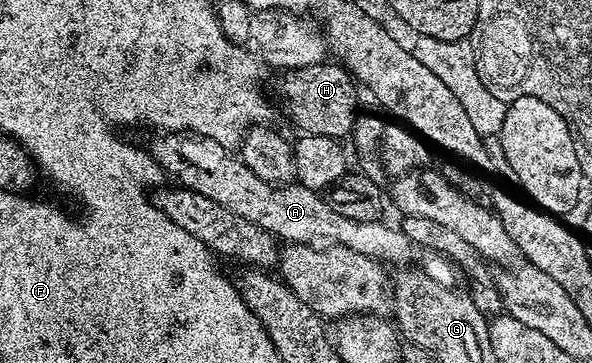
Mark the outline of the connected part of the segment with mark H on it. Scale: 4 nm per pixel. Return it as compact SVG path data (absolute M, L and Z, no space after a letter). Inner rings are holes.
M323 62L291 68L279 76L282 76L278 80L278 100L282 103L282 112L299 128L299 133L335 138L349 137L353 133L354 119L360 114L359 89L354 77L341 64Z

